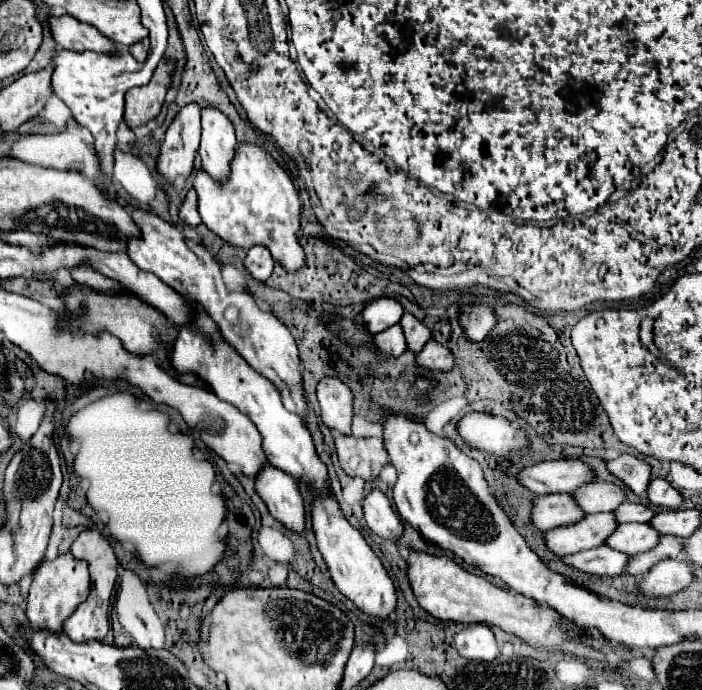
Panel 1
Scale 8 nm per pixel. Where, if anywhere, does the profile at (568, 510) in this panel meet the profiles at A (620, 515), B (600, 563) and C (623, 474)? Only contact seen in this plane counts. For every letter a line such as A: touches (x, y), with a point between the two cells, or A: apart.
A: apart
B: apart
C: apart

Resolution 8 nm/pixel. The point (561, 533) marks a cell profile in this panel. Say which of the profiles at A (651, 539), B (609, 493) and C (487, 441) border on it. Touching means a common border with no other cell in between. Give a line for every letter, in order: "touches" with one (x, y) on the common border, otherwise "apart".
A: touches (611, 533)
B: touches (598, 512)
C: apart

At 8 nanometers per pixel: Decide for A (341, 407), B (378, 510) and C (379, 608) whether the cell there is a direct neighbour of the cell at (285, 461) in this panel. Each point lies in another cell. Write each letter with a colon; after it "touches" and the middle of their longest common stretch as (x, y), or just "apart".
A: apart
B: apart
C: touches (321, 494)

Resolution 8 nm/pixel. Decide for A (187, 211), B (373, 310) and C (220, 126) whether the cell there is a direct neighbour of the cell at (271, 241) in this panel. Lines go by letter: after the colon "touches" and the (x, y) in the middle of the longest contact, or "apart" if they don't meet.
A: touches (197, 205)
B: apart
C: touches (213, 178)

